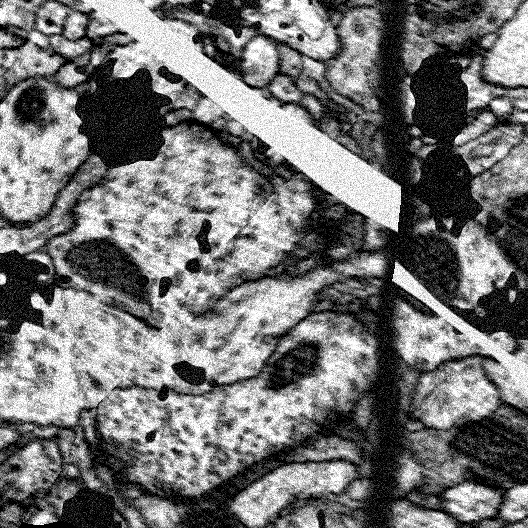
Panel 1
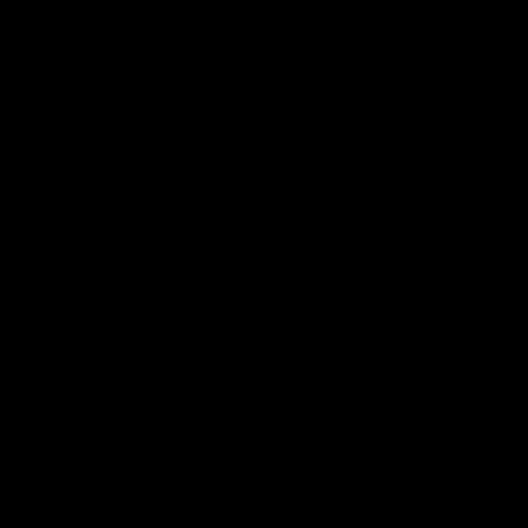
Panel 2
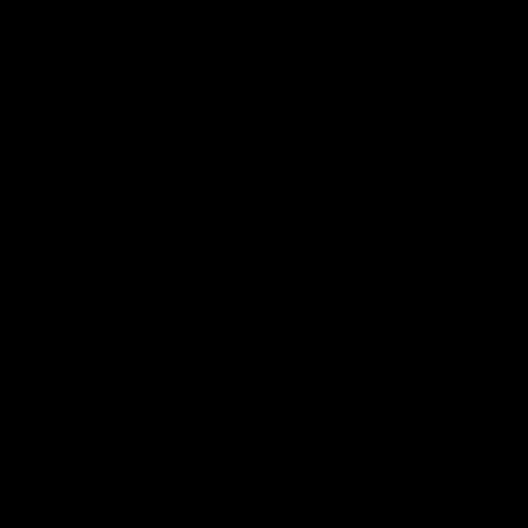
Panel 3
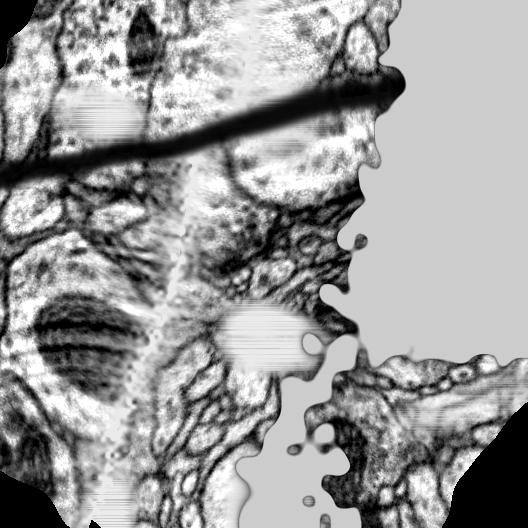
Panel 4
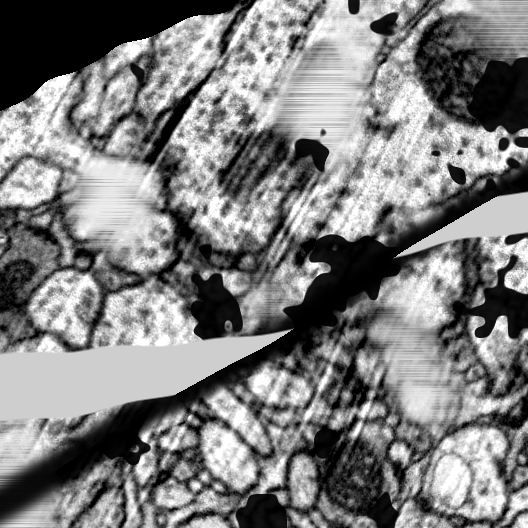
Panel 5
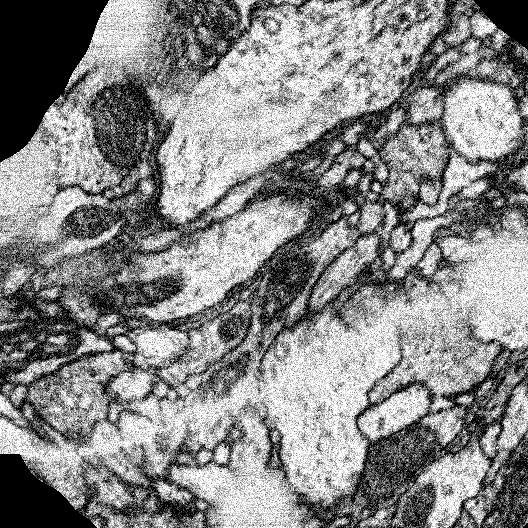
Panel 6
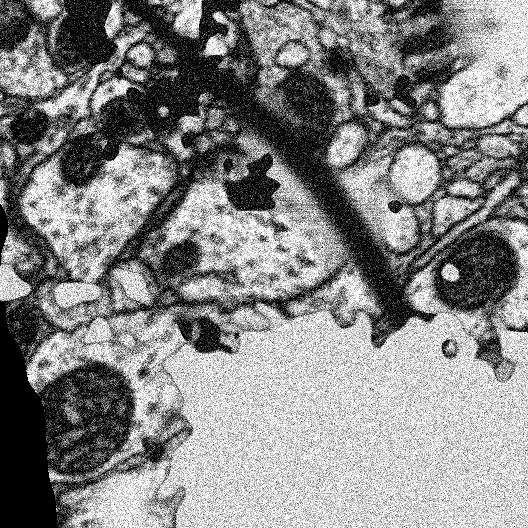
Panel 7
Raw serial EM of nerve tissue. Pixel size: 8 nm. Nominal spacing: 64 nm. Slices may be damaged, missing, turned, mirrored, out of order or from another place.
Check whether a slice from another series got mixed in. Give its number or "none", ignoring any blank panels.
6

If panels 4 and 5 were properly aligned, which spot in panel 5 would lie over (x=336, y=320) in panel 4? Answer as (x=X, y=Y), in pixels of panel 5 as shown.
(x=346, y=492)

